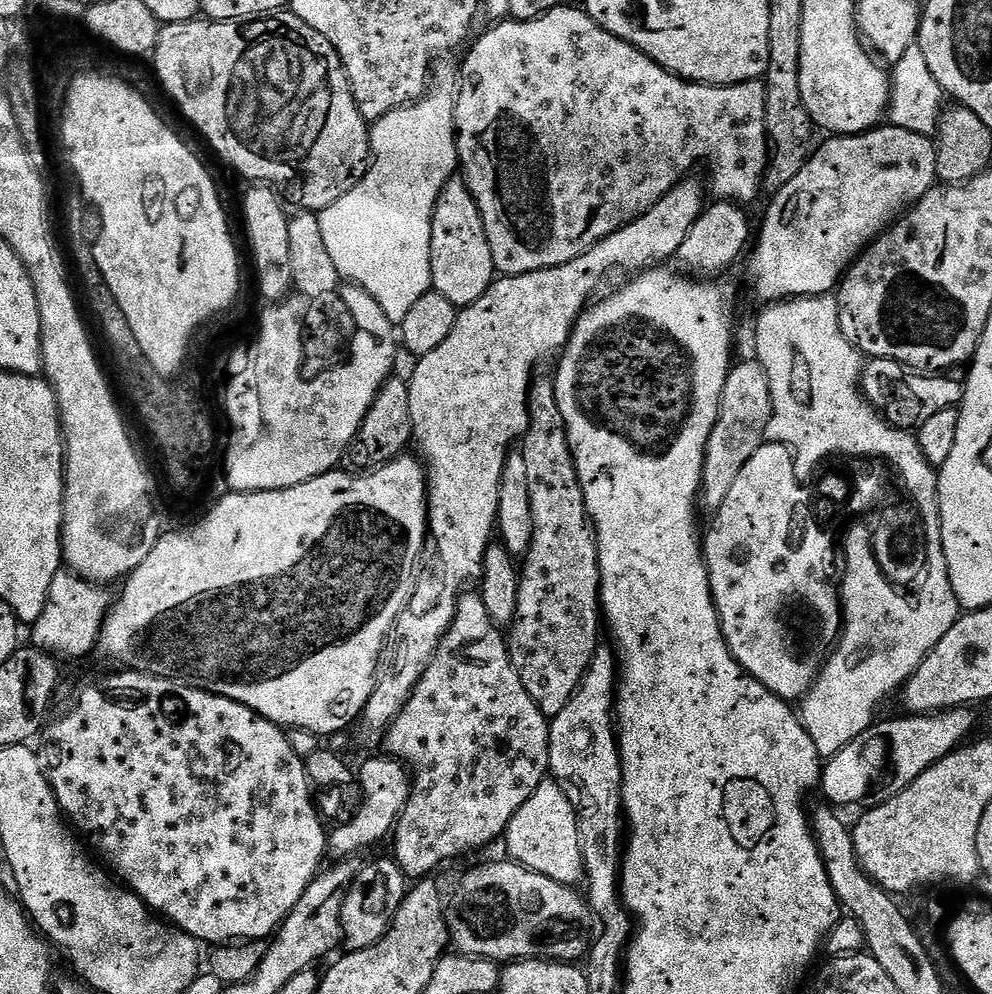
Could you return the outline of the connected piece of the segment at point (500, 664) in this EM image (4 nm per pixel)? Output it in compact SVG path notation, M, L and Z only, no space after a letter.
M465 591L456 607L454 622L446 630L442 642L426 670L426 674L422 674L422 678L418 682L418 686L414 686L406 706L398 714L398 718L394 718L394 722L382 736L382 741L384 740L383 751L391 756L393 760L398 760L405 765L412 778L410 798L406 802L404 813L401 814L400 821L394 829L394 840L396 836L394 859L400 865L405 877L431 877L433 875L432 871L435 868L442 867L447 860L456 860L459 856L474 851L475 848L484 848L487 844L494 843L499 836L501 839L507 833L508 823L514 818L514 814L518 814L518 810L526 802L526 798L530 798L530 794L534 794L534 790L538 790L538 786L549 775L549 723L549 717L544 716L540 707L534 702L534 698L530 698L530 694L526 694L526 686L522 686L522 678L518 678L518 674L514 670L512 655L508 653L508 642L505 633L497 628L495 622L490 618L490 614L486 611L486 606L482 606L482 598L475 591Z

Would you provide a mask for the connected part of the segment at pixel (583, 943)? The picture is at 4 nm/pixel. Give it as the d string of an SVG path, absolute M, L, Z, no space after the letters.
M511 858L497 864L472 868L460 880L456 893L450 896L446 908L448 939L451 947L462 956L485 956L497 962L514 960L554 960L580 962L587 957L594 921L588 910L588 901L576 893L575 887L554 882L534 870L524 868Z

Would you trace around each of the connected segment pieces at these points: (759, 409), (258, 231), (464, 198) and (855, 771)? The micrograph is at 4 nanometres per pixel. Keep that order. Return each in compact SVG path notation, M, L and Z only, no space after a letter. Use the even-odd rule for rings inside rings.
M749 358L745 364L737 363L726 378L726 386L722 390L722 402L718 410L718 422L714 422L714 430L710 434L710 442L704 455L704 481L700 484L699 499L709 510L715 510L726 502L726 494L730 494L730 486L734 486L742 466L754 458L754 450L766 443L768 423L772 417L772 391L766 378L766 370L755 359Z
M271 187L249 188L252 189L244 196L244 224L248 227L248 244L252 247L256 284L268 302L279 302L293 291L290 270L290 230L288 229L290 216L289 213L284 213L285 205Z
M453 178L442 190L432 219L430 242L430 266L432 287L442 298L450 298L457 310L470 306L486 294L498 273L490 254L490 242L486 238L486 226L478 210L478 202L463 179Z
M965 706L947 708L945 712L935 714L903 714L897 720L881 719L873 723L872 727L858 734L850 746L827 757L822 768L823 799L840 810L852 808L855 804L864 804L865 809L884 804L971 737L968 735L976 724L972 712L975 711Z

